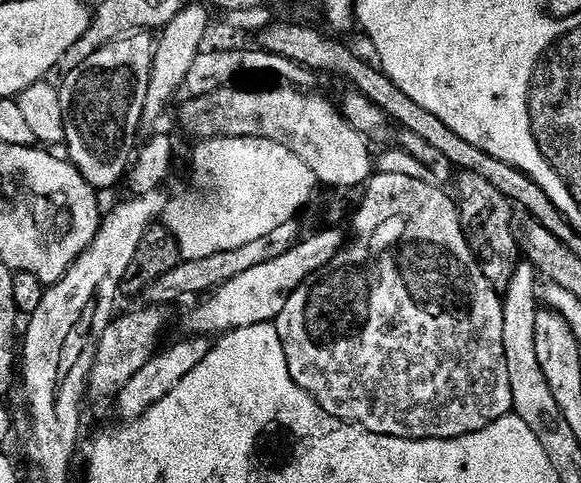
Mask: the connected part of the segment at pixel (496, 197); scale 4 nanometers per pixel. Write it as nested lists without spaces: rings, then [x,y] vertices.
[[[462,171],[459,178],[461,180],[457,183],[455,199],[459,204],[461,228],[487,281],[499,293],[504,292],[506,287],[501,284],[501,277],[507,270],[516,267],[521,259],[520,247],[513,233],[514,208],[510,201],[495,189],[495,185],[483,181],[483,177],[473,175],[470,171]]]

